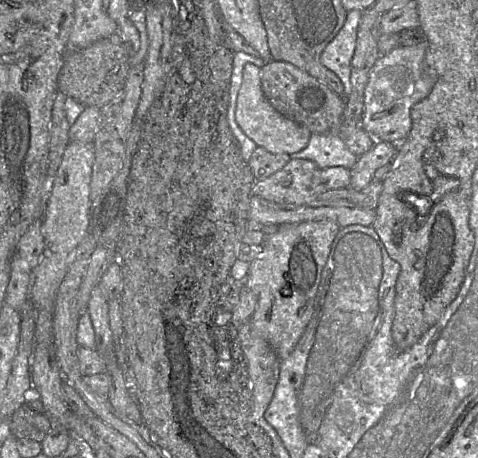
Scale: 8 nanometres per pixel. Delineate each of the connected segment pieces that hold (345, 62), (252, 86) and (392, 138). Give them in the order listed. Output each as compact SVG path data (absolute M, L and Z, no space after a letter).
M351 10L343 27L324 48L320 56L321 64L337 75L344 87L344 98L351 93L351 61L355 52L361 10Z
M246 63L243 68L243 80L237 94L235 120L243 133L256 146L262 147L273 154L292 154L304 149L311 135L308 128L282 115L266 99L260 80L260 70L252 63Z
M427 42L410 47L397 47L386 55L380 55L371 69L364 91L364 108L360 127L376 141L399 144L410 133L412 127L412 107L427 97L433 88L433 79L425 73L426 49Z

